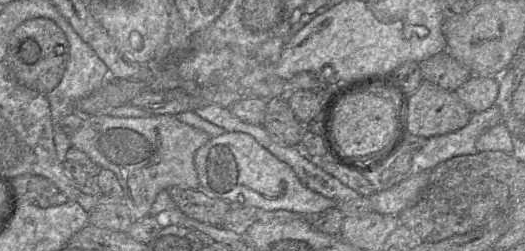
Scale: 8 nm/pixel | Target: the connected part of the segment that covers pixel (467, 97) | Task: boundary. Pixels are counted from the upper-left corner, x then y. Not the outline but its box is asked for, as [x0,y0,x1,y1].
[454,76,498,114]

